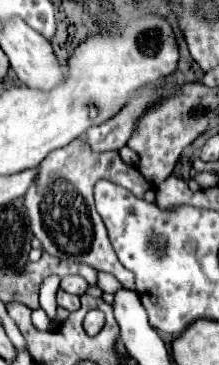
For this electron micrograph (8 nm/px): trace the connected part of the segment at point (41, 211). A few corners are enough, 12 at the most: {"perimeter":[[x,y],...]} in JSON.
{"perimeter":[[81,138],[51,152],[25,194],[31,232],[61,260],[135,290],[93,204],[99,180],[155,202],[119,152]]}

